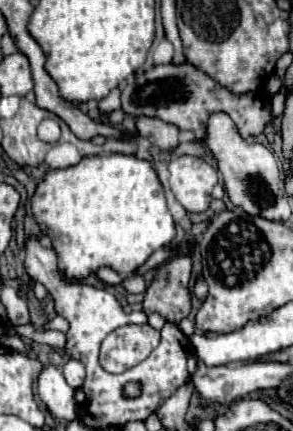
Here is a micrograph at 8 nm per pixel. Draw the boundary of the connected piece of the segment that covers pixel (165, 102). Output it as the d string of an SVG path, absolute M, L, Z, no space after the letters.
M168 63L158 65L150 71L140 71L130 79L126 89L122 89L122 109L134 117L158 117L166 123L176 125L180 131L198 131L204 121L208 121L214 113L228 113L236 123L236 129L242 137L252 137L264 133L268 125L274 125L272 103L262 91L248 91L244 95L236 95L228 91L228 87L220 87L212 77L204 75L192 63Z

